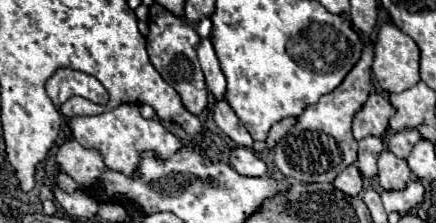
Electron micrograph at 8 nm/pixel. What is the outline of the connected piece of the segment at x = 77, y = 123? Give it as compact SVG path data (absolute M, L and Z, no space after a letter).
M121 104L115 110L103 112L99 116L71 118L69 128L79 144L89 146L89 148L97 148L103 154L107 168L125 172L127 176L131 176L135 172L139 154L143 150L155 150L161 158L169 158L181 148L179 138L175 138L167 128L163 128L163 124L159 120L143 118L137 104Z

